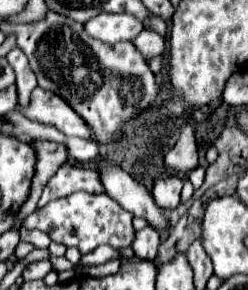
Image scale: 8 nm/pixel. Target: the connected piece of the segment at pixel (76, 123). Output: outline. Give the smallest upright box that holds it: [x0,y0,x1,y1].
[17,88,91,138]

